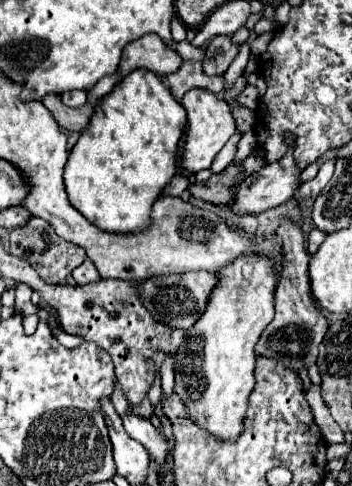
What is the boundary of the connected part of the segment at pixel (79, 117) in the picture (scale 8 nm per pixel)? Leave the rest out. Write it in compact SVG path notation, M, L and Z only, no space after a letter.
M47 94L43 98L43 104L53 112L57 124L63 126L63 128L67 128L67 130L85 130L89 126L91 116L95 114L95 106L97 106L93 102L87 102L81 108L67 108L61 102L59 94Z

